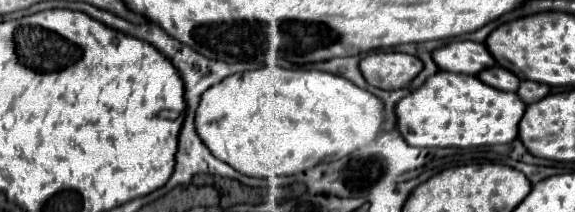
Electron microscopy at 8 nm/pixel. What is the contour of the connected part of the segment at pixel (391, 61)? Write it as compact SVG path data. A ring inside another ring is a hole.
M372 53L360 61L360 71L368 85L392 91L406 87L422 71L422 61L406 53Z

